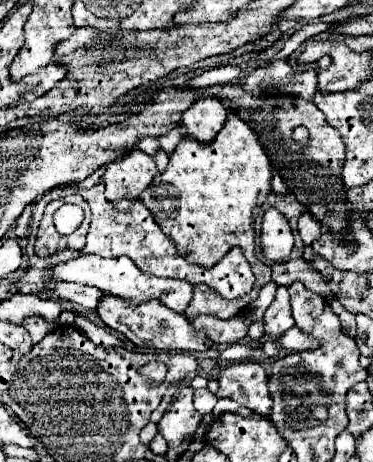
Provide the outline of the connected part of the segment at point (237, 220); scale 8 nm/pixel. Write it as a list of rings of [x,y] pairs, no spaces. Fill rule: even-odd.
[[[231,112],[226,126],[218,132],[214,142],[202,144],[192,138],[182,140],[176,152],[170,156],[168,170],[158,174],[154,184],[142,192],[140,200],[152,212],[162,232],[176,244],[180,256],[184,256],[184,260],[190,264],[202,264],[204,268],[210,268],[212,264],[218,264],[234,246],[238,246],[252,264],[252,272],[256,276],[254,288],[238,300],[226,300],[214,289],[196,285],[192,302],[184,312],[190,322],[200,314],[222,320],[242,314],[246,306],[258,298],[260,288],[272,280],[270,266],[258,262],[254,256],[252,236],[254,212],[272,192],[270,180],[272,168],[256,132],[242,122],[237,112]]]

